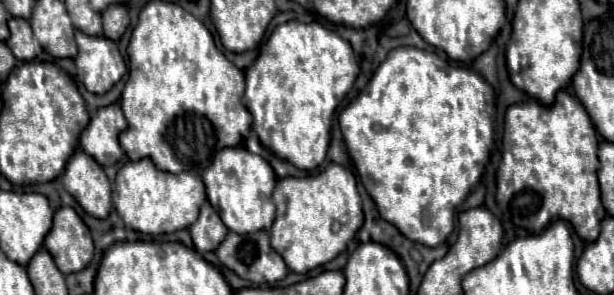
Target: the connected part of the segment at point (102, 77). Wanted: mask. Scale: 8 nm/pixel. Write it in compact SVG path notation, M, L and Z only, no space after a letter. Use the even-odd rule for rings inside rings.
M76 30L76 44L76 72L86 90L104 94L126 74L126 62L114 40L106 36L88 36Z

